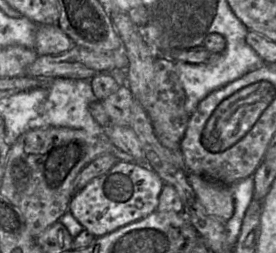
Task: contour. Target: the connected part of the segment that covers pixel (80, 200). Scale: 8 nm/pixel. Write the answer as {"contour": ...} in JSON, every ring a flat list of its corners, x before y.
{"contour":[[117,160,104,174,73,194,68,211,94,237,100,237,156,211,164,186,160,176,144,163]]}

